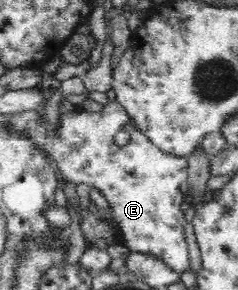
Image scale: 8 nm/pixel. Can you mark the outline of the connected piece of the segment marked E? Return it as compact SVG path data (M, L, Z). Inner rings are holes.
M109 102L99 112L86 112L81 106L74 106L73 109L66 109L60 113L56 124L52 124L42 109L36 122L29 123L24 133L27 139L44 155L50 156L63 180L70 182L73 186L86 184L89 190L98 190L104 194L111 209L112 223L121 228L123 243L130 252L150 253L160 257L174 271L182 274L190 266L188 257L188 244L184 239L184 225L186 217L191 214L184 214L182 201L184 194L188 194L188 163L186 158L179 158L164 152L158 145L150 141L146 133L136 128L128 111L120 102ZM120 130L126 130L130 134L130 141L126 146L118 146L114 136Z

